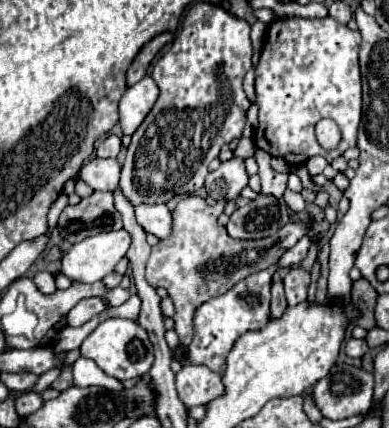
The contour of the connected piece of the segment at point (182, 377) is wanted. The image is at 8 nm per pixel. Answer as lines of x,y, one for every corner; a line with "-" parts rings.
183,365
177,373
177,393
185,407
207,405
223,395
223,381
205,365

